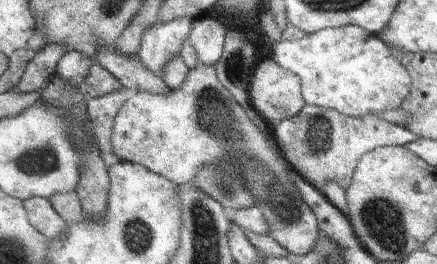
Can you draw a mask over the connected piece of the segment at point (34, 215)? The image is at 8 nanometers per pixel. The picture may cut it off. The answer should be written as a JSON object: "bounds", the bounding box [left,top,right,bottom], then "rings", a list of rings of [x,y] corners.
{"bounds":[23,197,67,240],"rings":[[[32,197],[23,201],[30,224],[48,240],[60,237],[67,228],[67,222],[52,208],[49,199]]]}

